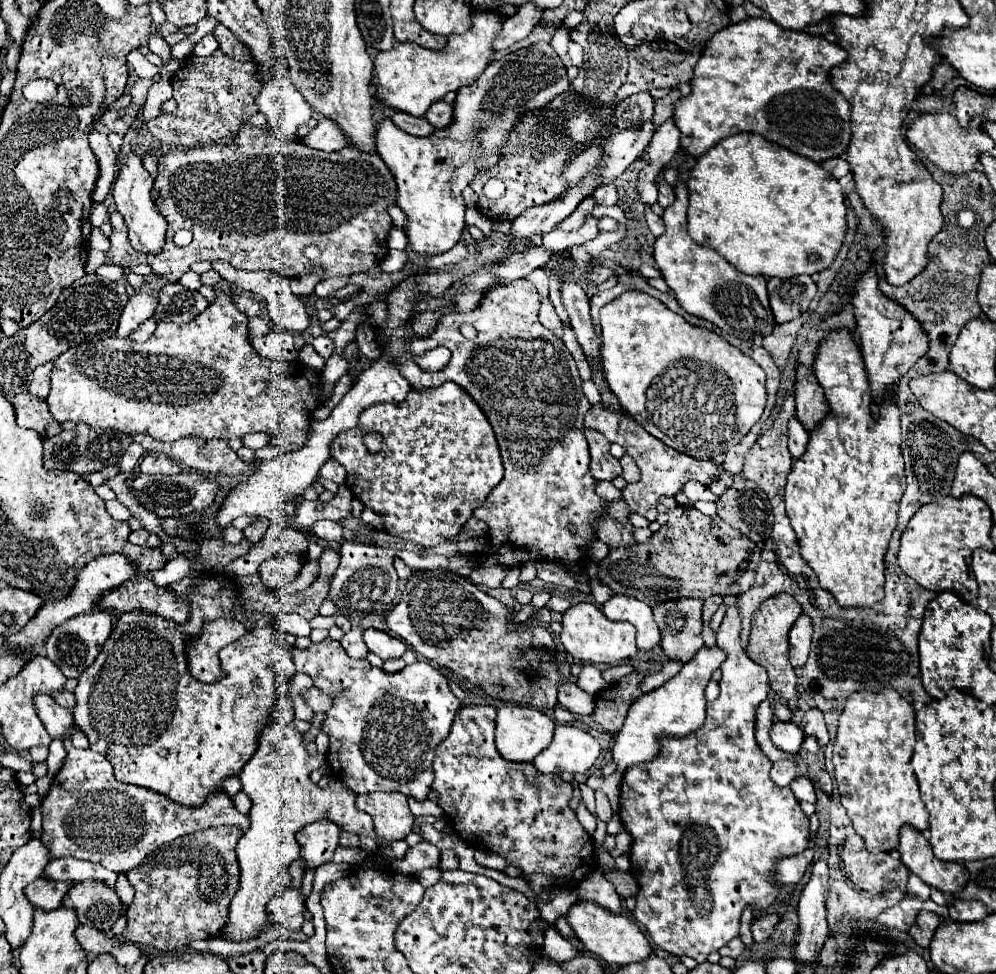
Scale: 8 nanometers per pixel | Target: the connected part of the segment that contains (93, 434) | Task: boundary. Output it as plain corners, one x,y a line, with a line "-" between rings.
78,422
72,430
62,430
60,434
48,438
44,442
42,458
44,458
46,470
70,470
80,476
86,476
86,474
102,470
104,466
116,464
128,446
130,446
130,438
122,432
102,430
102,428

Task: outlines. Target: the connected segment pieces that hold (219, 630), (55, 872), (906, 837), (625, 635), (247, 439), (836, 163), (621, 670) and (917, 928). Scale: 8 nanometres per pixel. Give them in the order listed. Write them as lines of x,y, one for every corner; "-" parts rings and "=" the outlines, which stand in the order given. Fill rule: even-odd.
216,618
212,622
204,622
200,636
192,636
186,646
190,676
204,684
222,680
224,672
220,668
218,652
222,646
240,640
244,634
246,628
236,620
=
56,858
50,860
42,872
44,878
48,880
60,880
60,882
84,882
84,880
94,880
100,884
106,884
108,888
114,888
118,874
106,870
100,864
92,864
86,860
76,860
76,858
=
904,826
900,830
898,852
902,856
902,864
912,874
940,892
956,894
968,882
968,870
958,862
938,860
924,834
912,826
=
576,604
570,606
562,614
562,634
560,642
564,646
564,652
570,654
574,660
580,660
582,664
616,664
626,658
634,658
636,648
636,630
630,622
612,622
604,618
602,610
594,604
=
246,434
246,436
242,436
242,444
250,450
264,448
268,444
268,434
=
830,158
828,162
822,162
822,168
826,168
834,178
842,178
842,176
846,176
850,172
848,162
842,160
842,158
=
620,664
620,666
606,668
606,670
602,672
602,678
604,678
606,682
618,682
618,680
622,680
624,676
628,676
630,672
632,672
632,666
628,666
628,664
=
920,912
918,914
918,920
916,924
910,928
910,936
914,938
914,942
920,946
920,948
928,948
930,946
930,940
936,932
936,928
940,926
940,918
932,912

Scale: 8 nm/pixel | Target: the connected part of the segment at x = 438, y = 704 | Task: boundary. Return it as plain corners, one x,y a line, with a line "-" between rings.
326,638
320,644
312,644
304,650
294,648
294,664
298,672
304,672
314,680
318,690
332,698
332,708
328,710
328,718
322,726
322,730
330,736
330,750
326,760
330,764
332,776
340,778
356,794
394,790
412,796
418,802
426,800
434,782
434,750
450,734
452,720
462,706
462,702
452,694
446,676
428,662
420,660
400,672
386,674
382,668
374,668
368,660
348,658
344,648
332,638

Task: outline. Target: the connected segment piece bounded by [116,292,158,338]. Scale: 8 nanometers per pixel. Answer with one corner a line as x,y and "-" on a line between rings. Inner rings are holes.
146,292
132,294
128,298
128,304
122,310
122,316
120,316
116,334
120,338
126,338
138,324
142,324
144,320
152,318
152,314
156,310
156,304
158,304
158,298
156,296
150,296

